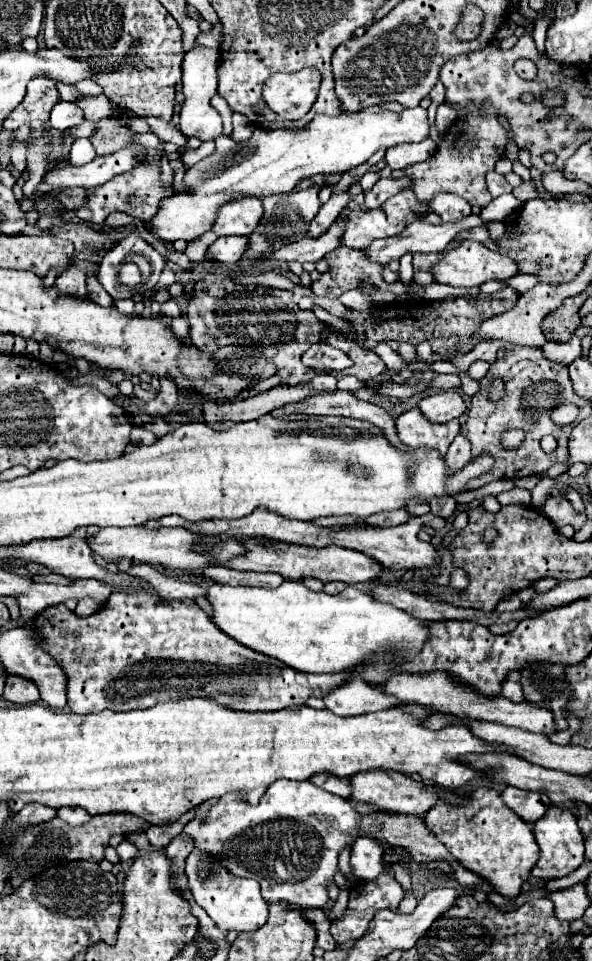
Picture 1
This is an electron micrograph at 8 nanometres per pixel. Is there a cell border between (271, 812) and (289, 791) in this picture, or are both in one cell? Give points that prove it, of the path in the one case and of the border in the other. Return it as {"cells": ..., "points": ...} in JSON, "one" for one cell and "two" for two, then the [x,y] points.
{"cells":"one","points":[[278,801]]}

